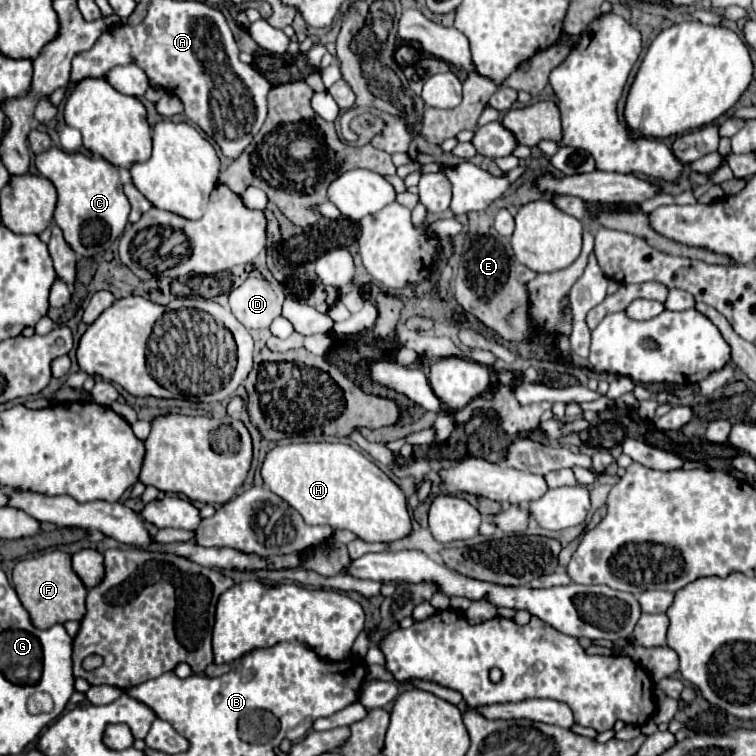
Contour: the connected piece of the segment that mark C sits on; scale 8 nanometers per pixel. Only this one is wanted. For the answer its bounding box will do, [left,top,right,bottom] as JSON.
[36,146,130,258]

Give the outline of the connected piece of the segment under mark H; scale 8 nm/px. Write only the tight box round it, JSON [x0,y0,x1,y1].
[262,442,412,542]

